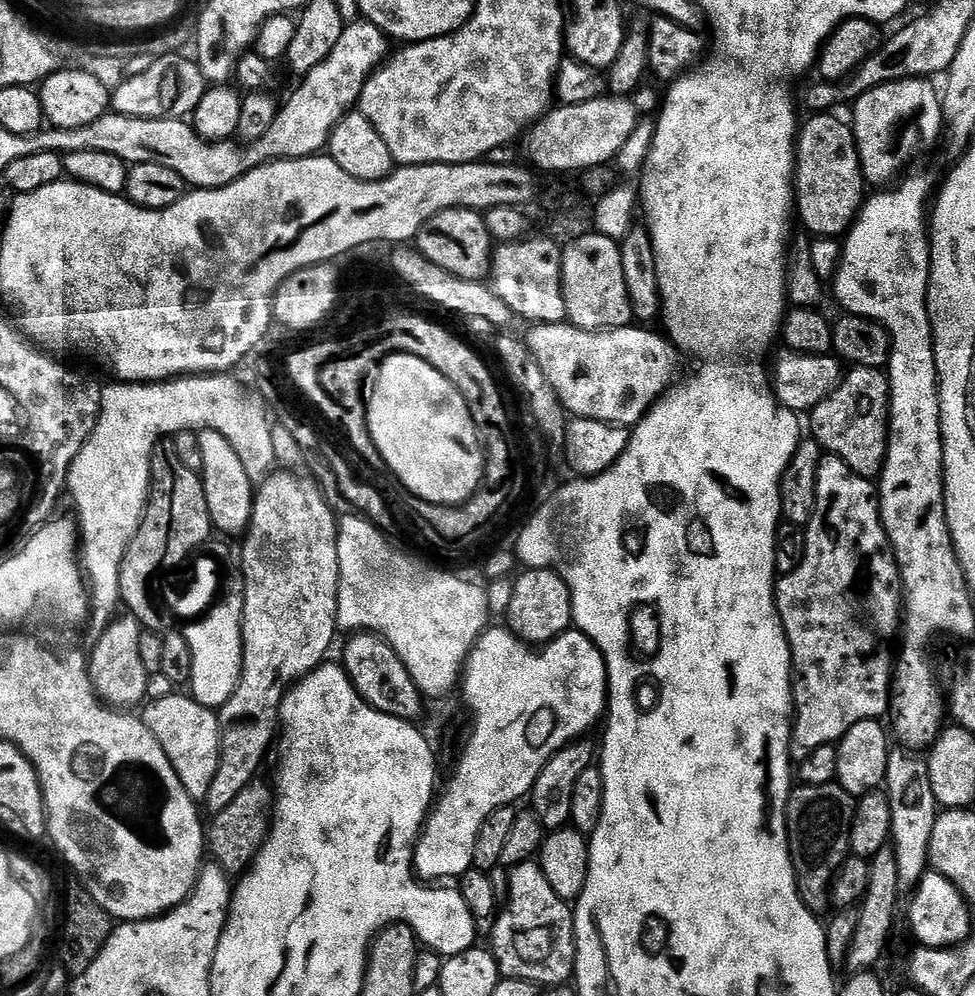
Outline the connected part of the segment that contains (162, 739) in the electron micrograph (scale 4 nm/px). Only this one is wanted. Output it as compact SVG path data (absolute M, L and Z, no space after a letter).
M171 694L158 698L148 704L149 708L142 712L144 725L158 738L166 758L170 758L170 766L174 766L174 774L182 782L186 794L197 802L202 802L206 794L210 794L210 786L214 782L214 774L218 774L220 761L220 718L209 705L201 704L199 699Z

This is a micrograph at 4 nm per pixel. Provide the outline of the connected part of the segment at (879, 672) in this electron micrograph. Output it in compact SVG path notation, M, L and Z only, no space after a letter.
M831 454L820 457L818 466L818 490L816 491L816 505L812 521L806 525L804 536L804 557L800 560L796 572L788 572L779 577L774 589L776 597L776 609L780 615L780 625L788 639L788 645L792 651L792 667L795 676L792 682L792 703L794 705L794 719L792 722L792 747L790 755L793 761L801 762L812 751L827 744L835 745L852 726L863 720L880 720L884 711L890 708L890 689L894 679L894 652L892 656L892 639L896 631L902 628L902 609L904 606L904 584L900 581L900 567L896 561L896 555L891 542L884 529L884 523L880 517L880 498L878 488L873 481L865 476L859 476L842 458Z

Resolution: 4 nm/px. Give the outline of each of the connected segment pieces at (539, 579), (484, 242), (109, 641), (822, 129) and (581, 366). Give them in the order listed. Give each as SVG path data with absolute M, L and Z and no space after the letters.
M529 568L521 573L512 588L512 597L508 600L506 624L521 640L543 646L555 636L573 627L572 595L568 583L554 568Z
M451 208L430 218L417 234L414 244L421 254L434 262L434 266L442 266L442 270L450 270L450 274L458 278L478 280L489 275L494 241L486 230L483 215L471 208Z
M130 614L117 615L90 652L88 673L92 675L92 685L96 688L97 695L109 705L124 710L131 709L131 704L147 697L150 673L146 666L142 666L142 654L138 651L141 631L139 622Z
M812 114L807 118L809 120L806 121L805 124L803 121L802 127L799 129L798 143L796 145L796 167L794 169L794 208L798 213L798 220L800 216L801 222L809 228L807 231L811 233L813 237L819 238L821 236L830 236L833 238L840 238L847 233L848 229L851 228L853 224L855 224L856 217L860 215L860 209L864 207L866 199L866 191L864 192L864 188L866 189L866 181L864 178L864 171L860 165L860 155L856 149L856 135L852 132L851 123L844 121L843 124L843 122L836 117L836 114Z
M567 322L537 324L526 336L526 343L542 374L546 374L548 385L563 404L565 413L582 420L635 426L673 387L677 379L676 367L682 359L667 335L659 331L647 332L644 328L647 327L587 332L585 328L576 328Z

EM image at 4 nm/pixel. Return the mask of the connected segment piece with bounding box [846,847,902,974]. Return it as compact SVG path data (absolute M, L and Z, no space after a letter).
M891 847L883 848L869 861L869 882L860 904L858 927L848 951L846 965L849 973L867 972L875 969L876 963L884 956L888 935L896 924L896 907L900 904L902 889L898 878L898 862Z

